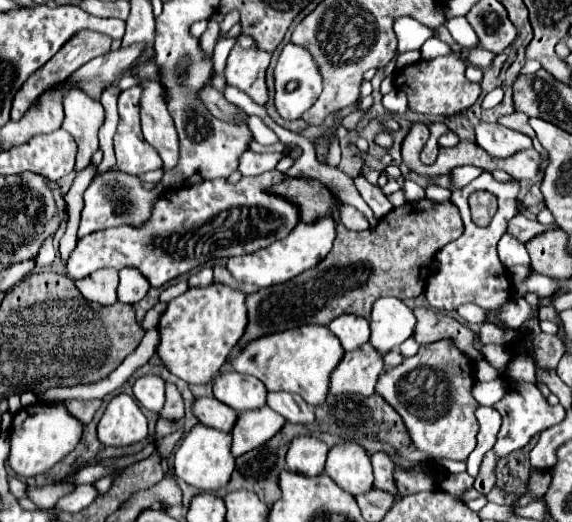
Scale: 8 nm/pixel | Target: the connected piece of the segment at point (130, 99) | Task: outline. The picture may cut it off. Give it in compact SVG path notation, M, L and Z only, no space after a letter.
M129 88L119 96L119 126L115 132L117 168L127 174L143 174L163 166L155 148L143 138L139 122L139 100L143 90Z

